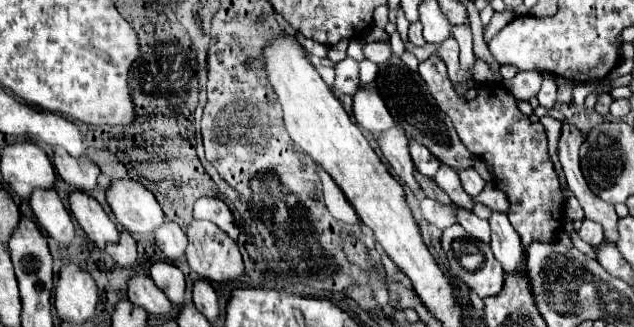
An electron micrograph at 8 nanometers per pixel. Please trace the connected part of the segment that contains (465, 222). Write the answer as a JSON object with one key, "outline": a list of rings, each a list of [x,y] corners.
{"outline":[[[461,210],[459,214],[457,214],[457,218],[459,218],[459,224],[467,230],[467,234],[471,234],[473,238],[477,238],[477,240],[481,240],[481,242],[491,242],[491,238],[489,238],[489,222],[487,220],[481,220],[481,218],[477,218],[473,212],[469,212],[469,210]]]}

